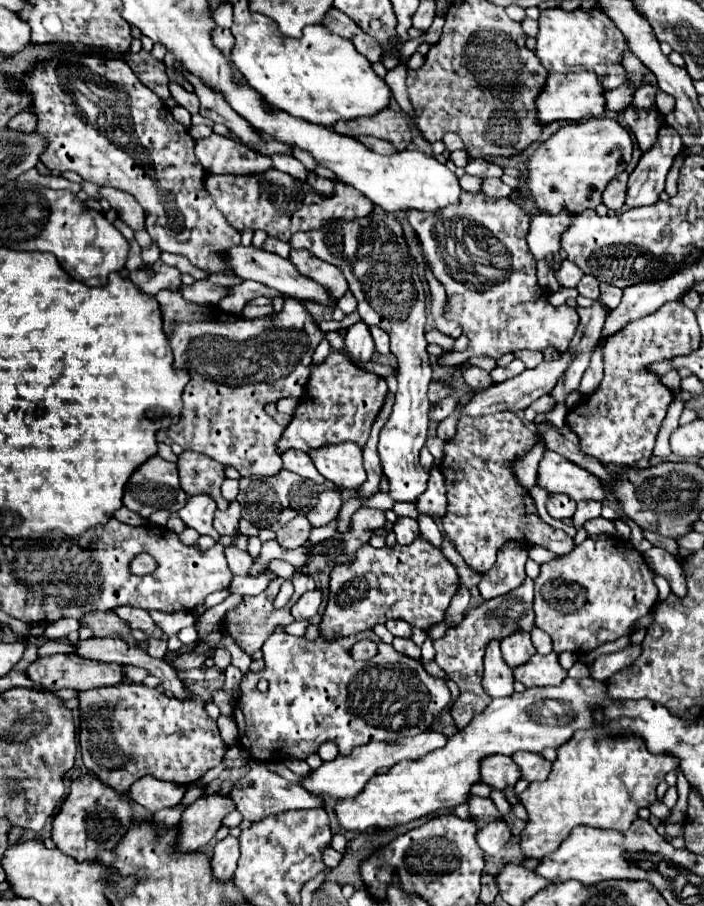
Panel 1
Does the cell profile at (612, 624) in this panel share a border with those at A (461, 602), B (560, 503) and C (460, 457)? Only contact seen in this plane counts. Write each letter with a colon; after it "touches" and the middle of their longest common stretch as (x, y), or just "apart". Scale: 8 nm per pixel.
A: apart
B: apart
C: touches (568, 553)

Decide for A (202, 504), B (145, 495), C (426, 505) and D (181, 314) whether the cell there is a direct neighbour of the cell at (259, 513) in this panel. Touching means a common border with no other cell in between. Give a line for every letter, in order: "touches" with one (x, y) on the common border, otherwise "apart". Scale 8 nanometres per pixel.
A: apart
B: apart
C: apart
D: touches (263, 477)

